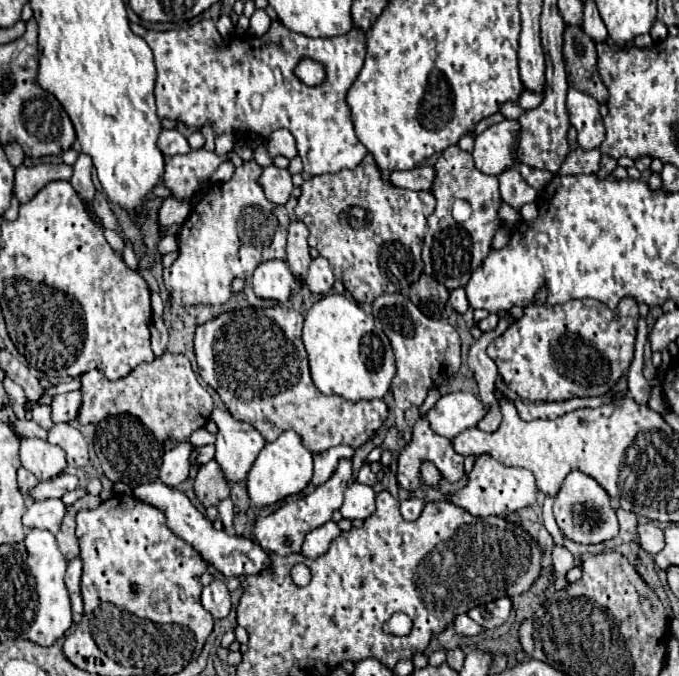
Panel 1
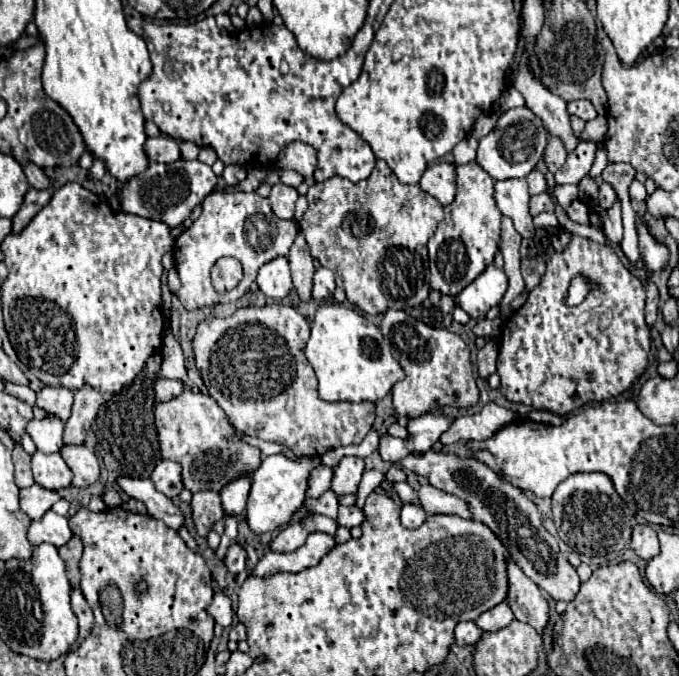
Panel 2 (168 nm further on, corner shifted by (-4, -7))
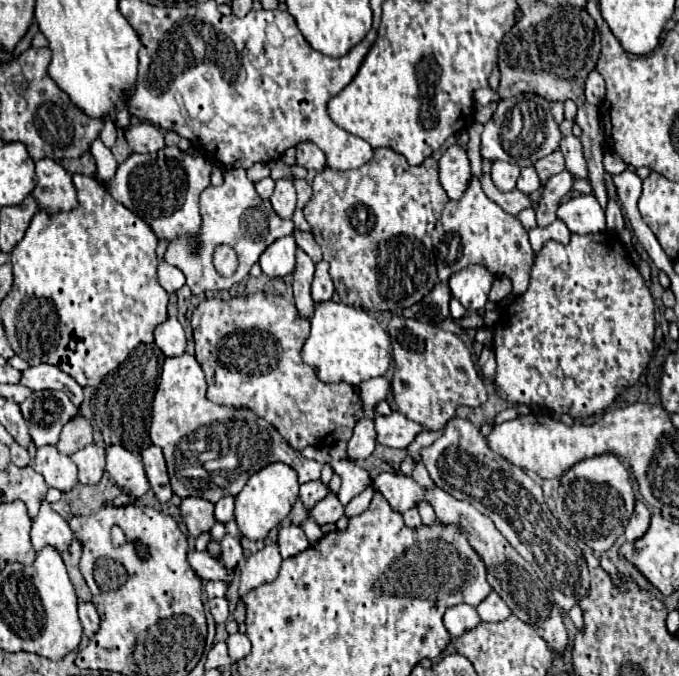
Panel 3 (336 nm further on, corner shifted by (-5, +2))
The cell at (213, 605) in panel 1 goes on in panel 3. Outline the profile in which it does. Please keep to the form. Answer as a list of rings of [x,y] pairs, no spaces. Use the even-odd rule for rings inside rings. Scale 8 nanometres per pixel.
[[[224,597],[210,599],[210,613],[216,623],[224,623],[228,619],[228,601]]]

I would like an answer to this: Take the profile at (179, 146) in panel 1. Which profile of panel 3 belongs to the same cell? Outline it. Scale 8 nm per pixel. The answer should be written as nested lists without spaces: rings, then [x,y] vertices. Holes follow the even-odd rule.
[[[136,123],[122,131],[134,153],[156,153],[164,147],[164,133],[152,123]]]

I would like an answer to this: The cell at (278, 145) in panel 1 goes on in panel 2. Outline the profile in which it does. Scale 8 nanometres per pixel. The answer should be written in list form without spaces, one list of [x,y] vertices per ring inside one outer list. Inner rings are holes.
[[[291,142],[279,152],[275,164],[285,170],[295,170],[295,172],[303,174],[303,178],[311,178],[315,166],[317,166],[315,148],[305,142]]]

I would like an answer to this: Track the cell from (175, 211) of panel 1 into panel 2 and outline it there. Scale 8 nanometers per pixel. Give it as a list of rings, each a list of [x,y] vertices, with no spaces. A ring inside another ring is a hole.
[[[67,182],[59,190],[55,190],[53,198],[45,208],[41,208],[33,220],[19,232],[19,234],[7,234],[7,238],[1,244],[1,250],[5,254],[5,264],[9,268],[9,276],[1,284],[1,304],[3,304],[3,316],[5,316],[5,328],[9,334],[9,340],[13,344],[13,350],[17,352],[19,360],[23,362],[23,338],[27,340],[27,356],[29,356],[29,368],[31,372],[49,386],[65,386],[79,390],[83,384],[91,384],[95,390],[105,394],[117,394],[143,372],[143,366],[147,364],[149,356],[161,346],[163,328],[157,328],[161,322],[161,274],[163,264],[161,258],[165,252],[173,250],[175,238],[171,236],[171,228],[165,222],[155,222],[149,218],[141,218],[135,214],[125,212],[113,212],[107,200],[99,198],[97,194],[85,190],[77,182]]]

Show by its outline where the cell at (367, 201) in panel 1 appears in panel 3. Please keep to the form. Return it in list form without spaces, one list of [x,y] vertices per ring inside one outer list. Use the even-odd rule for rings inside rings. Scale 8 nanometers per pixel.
[[[376,149],[374,157],[350,171],[324,169],[312,181],[312,199],[304,207],[304,215],[312,225],[312,235],[322,247],[324,261],[330,263],[330,277],[344,305],[366,311],[400,313],[424,299],[436,285],[436,261],[432,247],[432,231],[448,195],[438,181],[438,161],[426,157],[420,165],[408,165],[406,157],[392,149]]]

